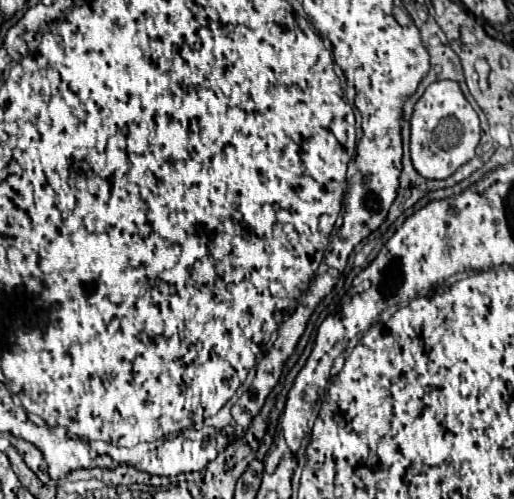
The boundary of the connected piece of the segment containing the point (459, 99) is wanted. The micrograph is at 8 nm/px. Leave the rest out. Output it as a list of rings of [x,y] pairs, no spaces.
[[[435,80],[417,100],[411,116],[411,160],[423,178],[447,178],[475,156],[479,144],[479,116],[453,80]]]

